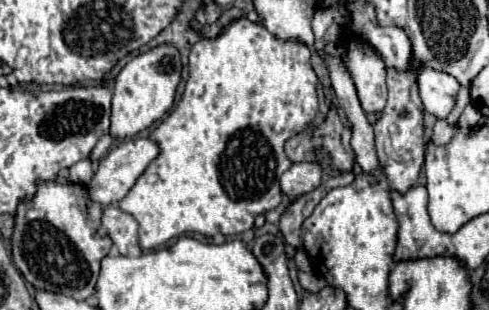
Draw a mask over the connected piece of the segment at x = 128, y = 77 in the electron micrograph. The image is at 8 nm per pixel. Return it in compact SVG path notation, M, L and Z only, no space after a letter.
M159 45L139 57L131 59L117 75L111 101L111 129L115 139L133 137L159 121L175 101L175 89L181 81L179 51L173 45Z

